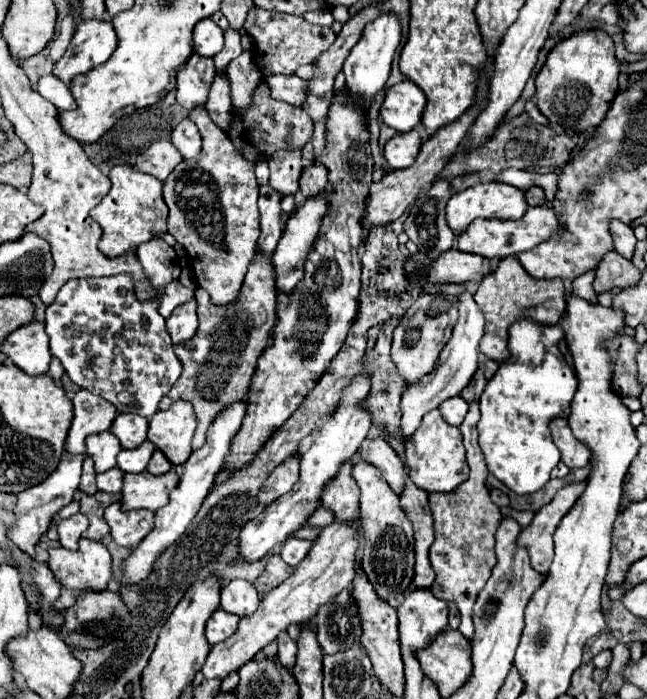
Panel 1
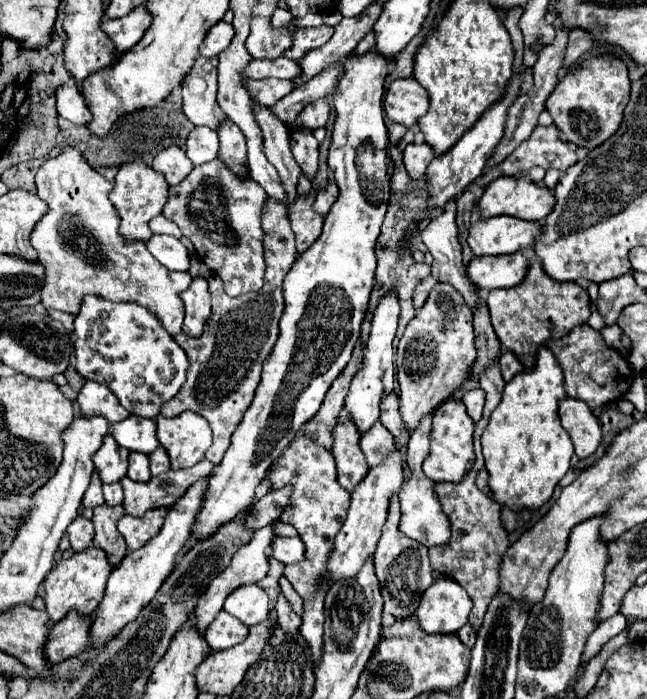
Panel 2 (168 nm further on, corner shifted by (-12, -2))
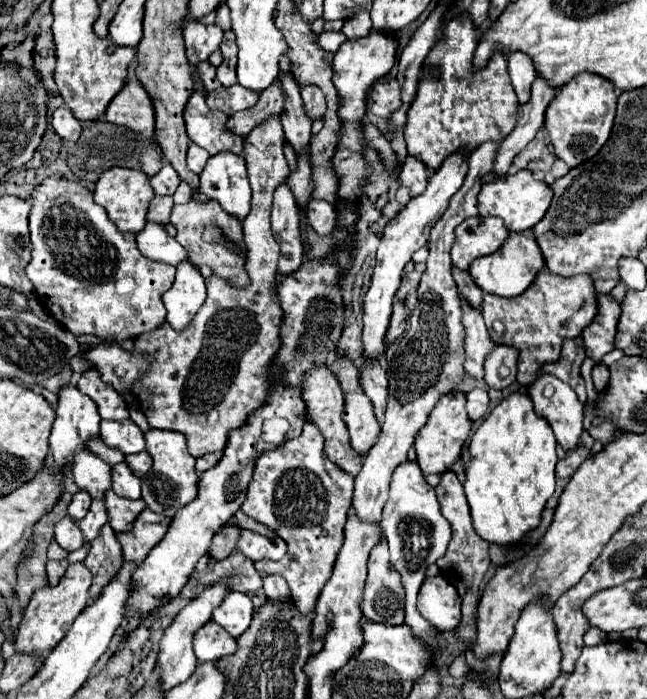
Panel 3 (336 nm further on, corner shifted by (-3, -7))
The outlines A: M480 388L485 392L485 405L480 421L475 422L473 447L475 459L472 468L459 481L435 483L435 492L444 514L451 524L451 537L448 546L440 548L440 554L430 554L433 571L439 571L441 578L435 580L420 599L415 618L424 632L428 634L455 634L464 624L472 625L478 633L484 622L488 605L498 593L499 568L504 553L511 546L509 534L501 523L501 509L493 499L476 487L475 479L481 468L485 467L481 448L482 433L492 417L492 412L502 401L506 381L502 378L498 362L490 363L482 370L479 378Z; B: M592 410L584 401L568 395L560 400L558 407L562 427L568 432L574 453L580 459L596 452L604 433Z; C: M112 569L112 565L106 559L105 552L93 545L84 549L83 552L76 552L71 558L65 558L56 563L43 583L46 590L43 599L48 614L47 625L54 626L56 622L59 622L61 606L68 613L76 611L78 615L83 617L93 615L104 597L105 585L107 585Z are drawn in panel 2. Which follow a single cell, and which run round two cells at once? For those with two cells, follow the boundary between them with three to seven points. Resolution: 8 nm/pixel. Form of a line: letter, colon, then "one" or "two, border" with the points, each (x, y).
A: two, border (441, 576), (451, 577), (467, 593), (472, 603), (468, 614), (468, 622)
B: one
C: one

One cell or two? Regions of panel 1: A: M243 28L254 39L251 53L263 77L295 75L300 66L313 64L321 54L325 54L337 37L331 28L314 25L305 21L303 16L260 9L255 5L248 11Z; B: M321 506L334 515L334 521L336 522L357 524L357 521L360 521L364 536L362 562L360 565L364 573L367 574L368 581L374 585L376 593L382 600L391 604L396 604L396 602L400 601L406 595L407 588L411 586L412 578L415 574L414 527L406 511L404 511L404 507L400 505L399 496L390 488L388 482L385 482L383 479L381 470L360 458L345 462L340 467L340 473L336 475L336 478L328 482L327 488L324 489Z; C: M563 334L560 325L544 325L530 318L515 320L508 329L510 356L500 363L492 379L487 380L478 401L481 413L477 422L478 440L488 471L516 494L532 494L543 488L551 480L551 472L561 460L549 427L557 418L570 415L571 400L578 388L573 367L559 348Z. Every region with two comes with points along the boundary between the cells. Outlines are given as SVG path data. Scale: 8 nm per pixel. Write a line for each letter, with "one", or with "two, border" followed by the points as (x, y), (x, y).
A: one
B: two, border (354, 460), (350, 474), (359, 490), (359, 520)
C: one

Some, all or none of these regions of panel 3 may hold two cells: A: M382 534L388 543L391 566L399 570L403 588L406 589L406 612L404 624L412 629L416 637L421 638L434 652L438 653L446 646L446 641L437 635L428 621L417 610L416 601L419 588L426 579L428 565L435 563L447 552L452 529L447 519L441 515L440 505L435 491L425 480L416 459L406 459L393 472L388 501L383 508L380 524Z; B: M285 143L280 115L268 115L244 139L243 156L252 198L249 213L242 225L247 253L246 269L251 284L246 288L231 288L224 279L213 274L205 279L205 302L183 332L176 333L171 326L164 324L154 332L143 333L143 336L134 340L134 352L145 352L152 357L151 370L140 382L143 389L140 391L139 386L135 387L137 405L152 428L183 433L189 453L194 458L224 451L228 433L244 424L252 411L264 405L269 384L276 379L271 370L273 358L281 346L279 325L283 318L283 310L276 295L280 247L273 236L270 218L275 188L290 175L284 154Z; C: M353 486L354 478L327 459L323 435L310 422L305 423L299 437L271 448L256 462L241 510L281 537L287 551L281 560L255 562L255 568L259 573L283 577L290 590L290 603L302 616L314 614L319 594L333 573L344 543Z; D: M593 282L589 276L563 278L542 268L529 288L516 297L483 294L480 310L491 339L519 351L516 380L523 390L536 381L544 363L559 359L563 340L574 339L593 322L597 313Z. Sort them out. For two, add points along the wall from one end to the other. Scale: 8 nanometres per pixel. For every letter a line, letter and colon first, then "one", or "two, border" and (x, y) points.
A: one
B: one
C: one
D: one

